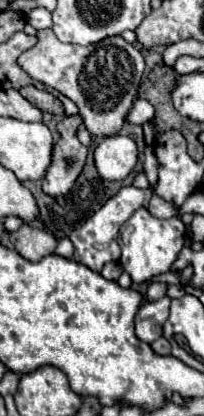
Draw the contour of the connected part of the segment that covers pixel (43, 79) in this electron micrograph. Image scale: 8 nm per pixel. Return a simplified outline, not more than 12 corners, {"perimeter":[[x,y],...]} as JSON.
{"perimeter":[[39,30],[17,58],[115,136],[145,70],[121,36],[89,46]]}

